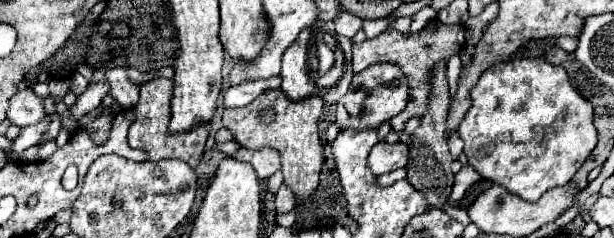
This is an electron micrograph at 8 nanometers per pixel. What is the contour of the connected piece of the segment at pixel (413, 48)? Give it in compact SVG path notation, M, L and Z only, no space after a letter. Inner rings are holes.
M438 20L430 22L426 28L422 28L416 34L410 34L410 36L402 36L396 30L386 30L372 40L364 40L360 46L358 44L352 46L352 68L354 68L354 72L362 72L364 68L368 68L376 62L390 62L390 64L396 64L404 72L404 76L408 80L410 100L408 100L406 108L390 120L390 126L394 130L402 130L402 126L408 118L420 116L422 112L426 112L426 100L428 100L428 92L430 92L428 90L428 72L434 66L434 62L448 60L452 54L460 52L462 44L464 44L464 28L462 26L448 26Z

